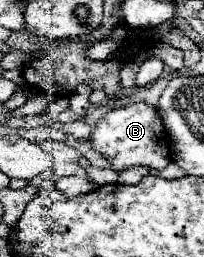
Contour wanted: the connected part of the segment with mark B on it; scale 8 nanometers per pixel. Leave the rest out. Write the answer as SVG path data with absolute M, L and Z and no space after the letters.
M136 102L124 108L114 108L108 114L104 114L96 122L90 134L90 144L92 144L92 150L108 158L108 162L112 164L112 170L116 172L122 172L132 166L162 170L172 162L170 148L168 148L168 134L160 120L160 114L154 106L146 102Z

